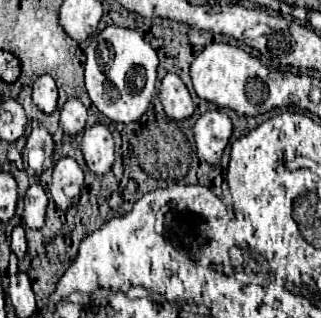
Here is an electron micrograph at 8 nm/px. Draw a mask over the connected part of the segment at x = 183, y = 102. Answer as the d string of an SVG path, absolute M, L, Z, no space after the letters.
M166 73L160 83L160 101L168 117L182 121L194 113L192 97L184 85L184 81L176 73Z

